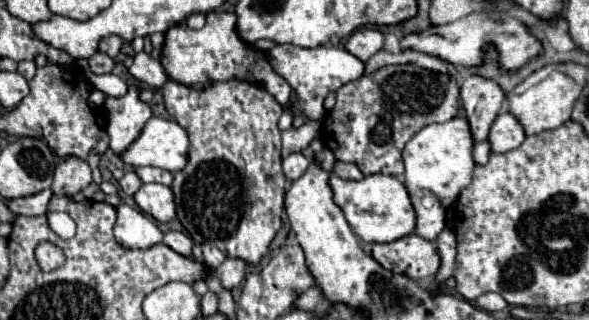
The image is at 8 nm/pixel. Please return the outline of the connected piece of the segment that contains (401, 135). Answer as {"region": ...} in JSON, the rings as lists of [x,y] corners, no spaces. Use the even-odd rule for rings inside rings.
{"region":[[[387,65],[377,69],[371,75],[365,75],[357,81],[343,85],[337,91],[337,103],[323,119],[321,139],[323,139],[323,145],[329,147],[339,161],[355,163],[363,175],[381,173],[381,175],[401,177],[403,175],[401,151],[405,143],[429,123],[451,121],[457,115],[457,111],[459,111],[459,87],[451,75],[433,73],[417,65]],[[401,105],[411,105],[413,113],[401,111]]]}

